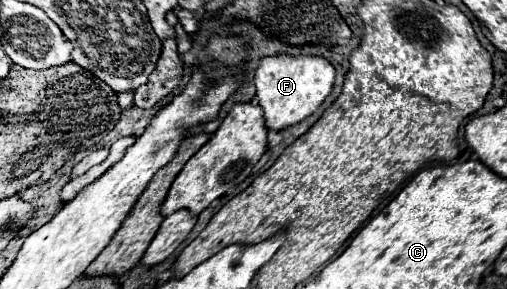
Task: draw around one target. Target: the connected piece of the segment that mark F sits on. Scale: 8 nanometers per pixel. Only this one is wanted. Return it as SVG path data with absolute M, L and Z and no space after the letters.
M269 56L259 62L255 88L259 106L265 112L269 130L283 130L311 116L331 94L335 86L335 68L319 56Z

